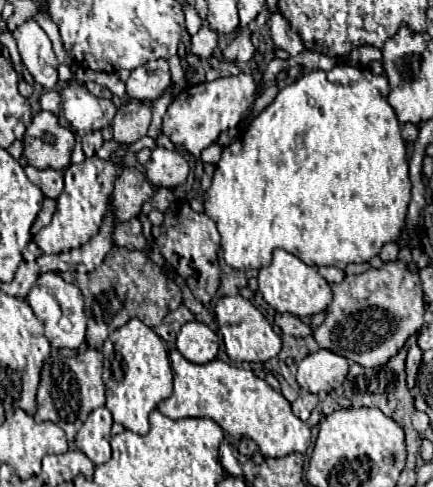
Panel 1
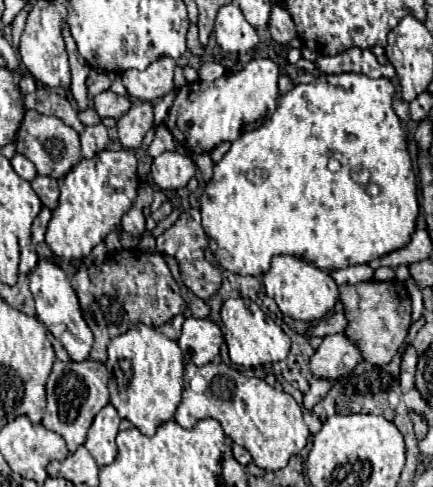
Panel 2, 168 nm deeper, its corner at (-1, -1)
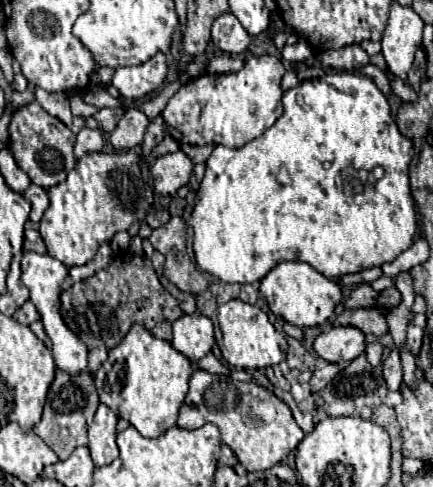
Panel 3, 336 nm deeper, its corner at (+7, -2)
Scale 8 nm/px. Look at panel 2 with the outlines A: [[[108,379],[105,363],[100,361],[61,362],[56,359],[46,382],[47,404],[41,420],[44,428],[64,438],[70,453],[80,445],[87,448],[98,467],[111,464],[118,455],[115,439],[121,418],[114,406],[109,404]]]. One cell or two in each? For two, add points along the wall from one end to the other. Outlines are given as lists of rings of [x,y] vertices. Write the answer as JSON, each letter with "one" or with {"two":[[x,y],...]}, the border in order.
{"A":{"two":[[108,402],[89,424],[83,444]]}}

